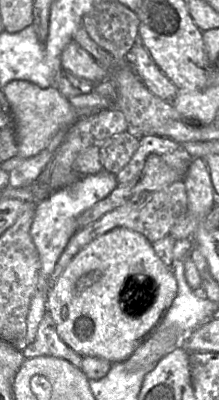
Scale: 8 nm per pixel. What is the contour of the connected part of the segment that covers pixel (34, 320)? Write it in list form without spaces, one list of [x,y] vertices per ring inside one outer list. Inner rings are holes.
[[[102,170],[96,175],[85,176],[79,181],[56,191],[49,198],[38,204],[31,226],[31,236],[40,257],[41,273],[27,315],[27,344],[35,341],[39,324],[47,312],[49,278],[70,239],[79,231],[77,218],[98,201],[106,198],[117,185],[116,174]]]

